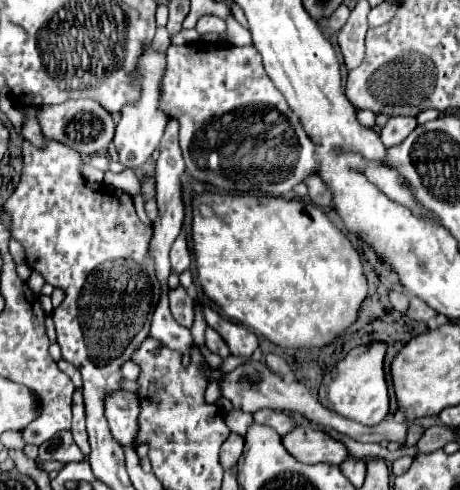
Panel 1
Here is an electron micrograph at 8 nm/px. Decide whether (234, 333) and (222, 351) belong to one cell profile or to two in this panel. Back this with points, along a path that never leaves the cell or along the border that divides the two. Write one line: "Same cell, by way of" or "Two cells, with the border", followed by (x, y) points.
Two cells, with the border (208, 326), (215, 329), (223, 338), (223, 341), (229, 346), (230, 354)

